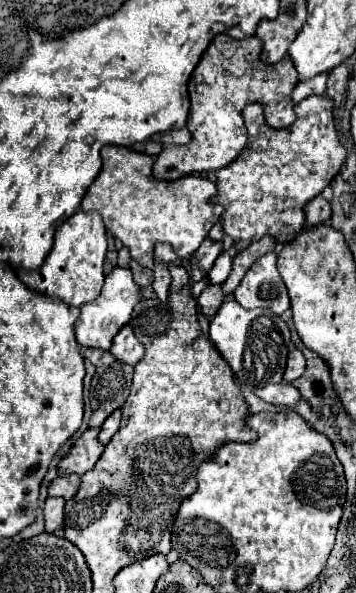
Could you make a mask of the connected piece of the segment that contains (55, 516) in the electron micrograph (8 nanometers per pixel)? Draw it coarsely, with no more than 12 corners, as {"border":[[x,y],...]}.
{"border":[[48,497],[44,527],[62,537],[64,499]]}

